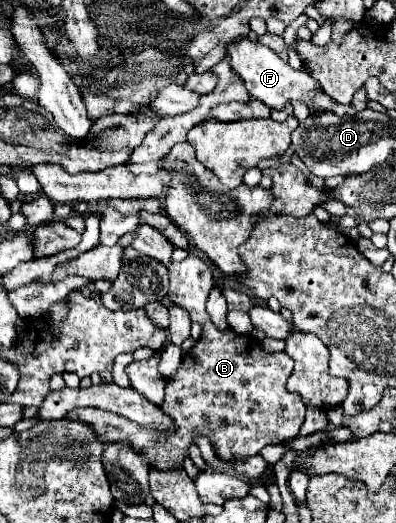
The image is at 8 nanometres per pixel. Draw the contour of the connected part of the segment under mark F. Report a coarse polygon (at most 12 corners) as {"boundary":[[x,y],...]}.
{"boundary":[[246,35],[228,45],[234,73],[272,109],[336,101],[306,71]]}

